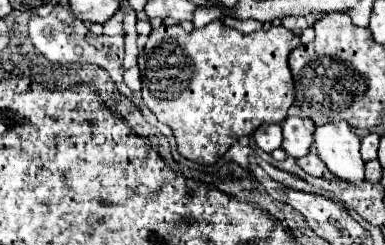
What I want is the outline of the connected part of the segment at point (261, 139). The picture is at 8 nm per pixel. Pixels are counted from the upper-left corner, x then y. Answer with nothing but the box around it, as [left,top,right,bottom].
[254,124,282,154]

